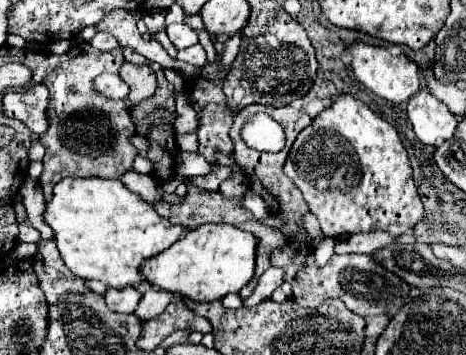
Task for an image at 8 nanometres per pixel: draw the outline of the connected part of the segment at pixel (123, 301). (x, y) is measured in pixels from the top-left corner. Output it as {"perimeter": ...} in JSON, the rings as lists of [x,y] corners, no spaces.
{"perimeter":[[[125,286],[121,290],[107,288],[107,292],[105,292],[105,304],[119,314],[135,312],[139,300],[141,300],[141,294],[133,286]]]}

